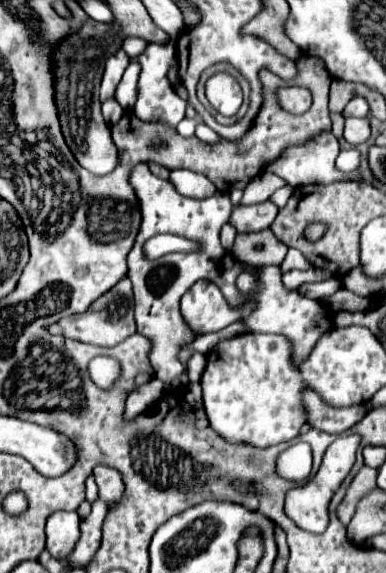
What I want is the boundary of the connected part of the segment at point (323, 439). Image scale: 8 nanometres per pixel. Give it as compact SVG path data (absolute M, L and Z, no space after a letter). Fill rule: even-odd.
M310 430L308 434L304 434L304 436L298 436L296 440L306 440L308 444L312 444L314 446L314 450L316 450L316 470L318 470L318 466L320 466L320 462L322 462L322 456L324 456L324 452L326 452L326 448L330 446L330 442L332 440L336 440L338 436L330 436L330 434L326 434L326 432L322 432L322 430Z

